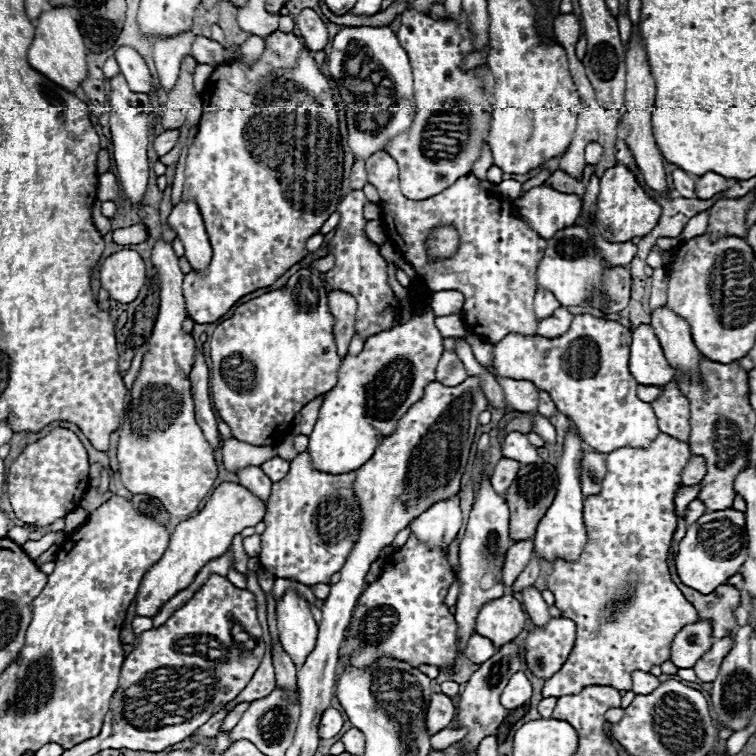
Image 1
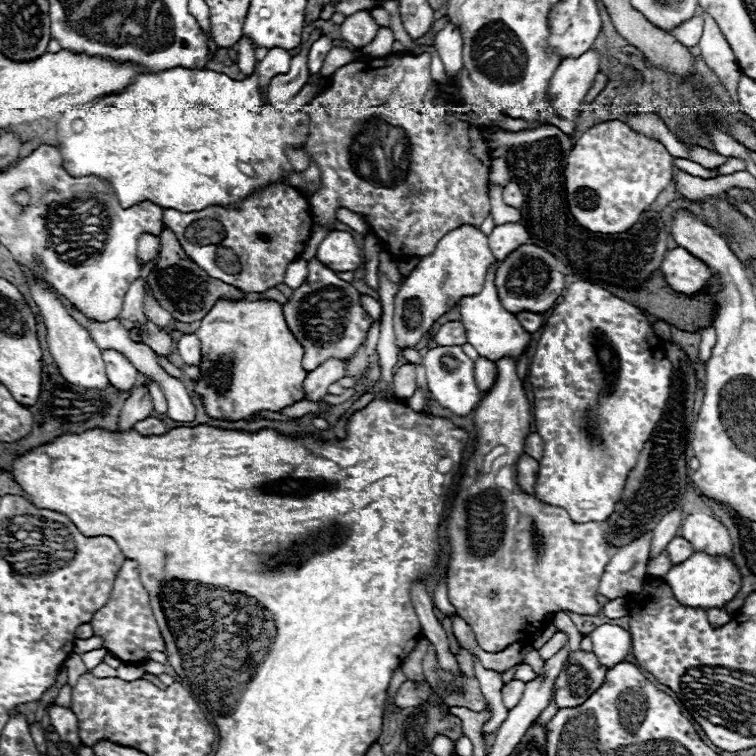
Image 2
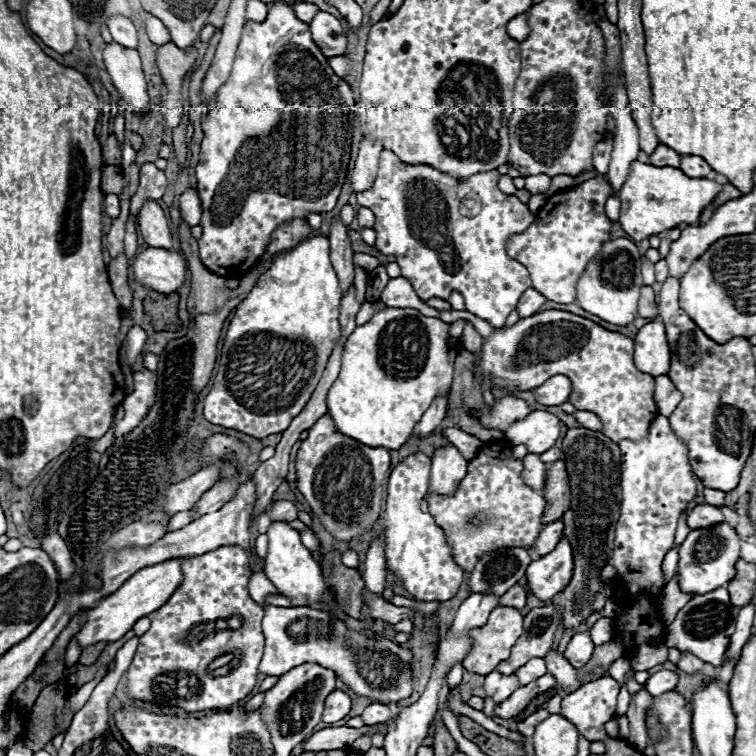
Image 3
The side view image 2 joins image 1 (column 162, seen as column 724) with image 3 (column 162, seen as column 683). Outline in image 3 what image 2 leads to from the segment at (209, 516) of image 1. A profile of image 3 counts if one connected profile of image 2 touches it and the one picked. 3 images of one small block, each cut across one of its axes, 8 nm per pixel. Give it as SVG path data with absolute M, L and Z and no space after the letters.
M172 558L156 566L142 568L134 576L130 576L114 594L102 598L94 608L90 608L84 624L74 634L78 646L84 650L99 642L117 641L132 628L132 624L136 624L140 616L148 616L150 612L160 608L168 600L168 596L172 596L172 592L180 586L180 560L182 558Z

